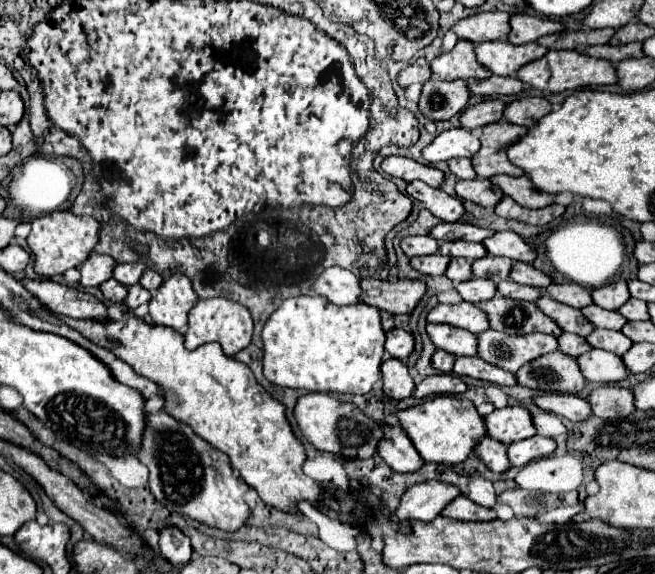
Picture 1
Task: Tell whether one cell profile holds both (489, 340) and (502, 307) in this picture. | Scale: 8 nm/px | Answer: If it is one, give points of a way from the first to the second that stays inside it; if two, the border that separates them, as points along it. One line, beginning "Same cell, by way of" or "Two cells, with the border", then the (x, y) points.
Two cells, with the border (490, 328), (514, 336), (528, 335), (529, 333), (541, 332), (548, 333), (549, 335), (554, 335), (558, 338)

